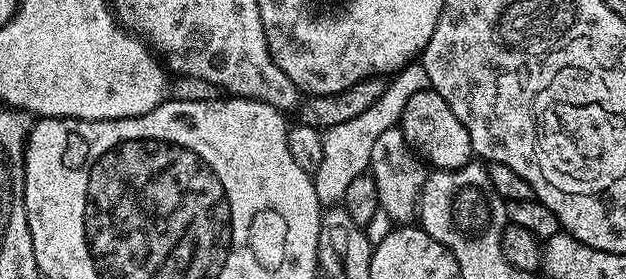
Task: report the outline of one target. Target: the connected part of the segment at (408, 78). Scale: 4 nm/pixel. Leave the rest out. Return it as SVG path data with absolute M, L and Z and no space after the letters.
M404 70L394 73L393 78L387 80L387 89L381 98L369 106L358 118L352 118L350 122L341 122L338 126L326 129L323 132L323 145L325 151L321 158L321 166L313 173L315 189L320 205L335 206L340 203L345 190L353 182L353 178L364 175L371 167L371 155L376 139L385 130L396 127L399 119L405 114L405 105L413 94L421 94L428 91L429 74L422 70Z

